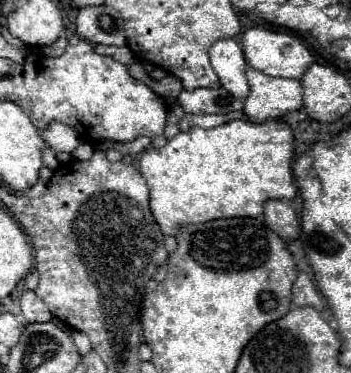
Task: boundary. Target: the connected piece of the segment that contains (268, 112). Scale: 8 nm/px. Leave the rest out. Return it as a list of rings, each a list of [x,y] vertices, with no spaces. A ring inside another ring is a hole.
[[[253,68],[247,70],[247,78],[251,92],[245,98],[243,112],[251,122],[265,122],[305,107],[305,90],[301,80],[273,78]]]

